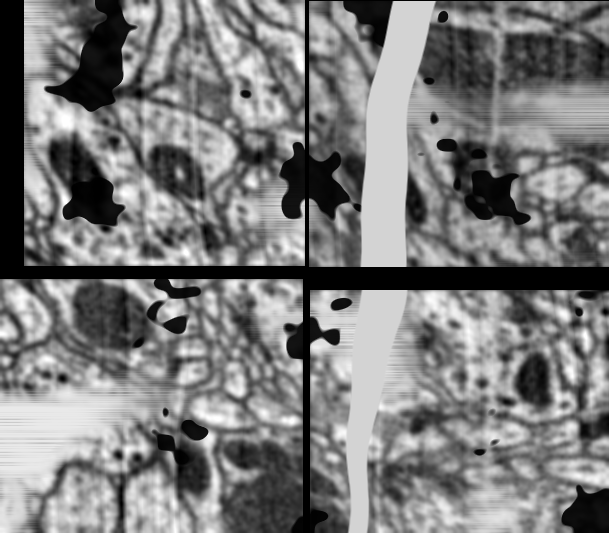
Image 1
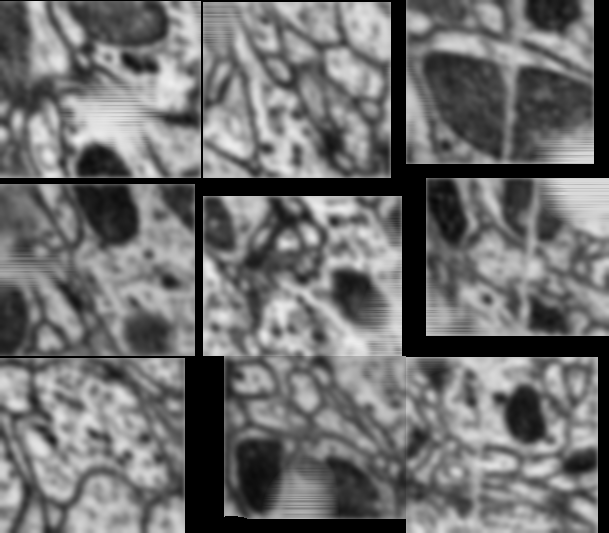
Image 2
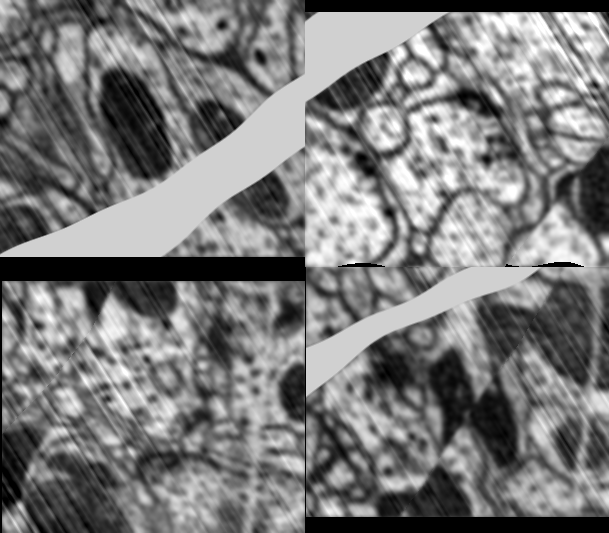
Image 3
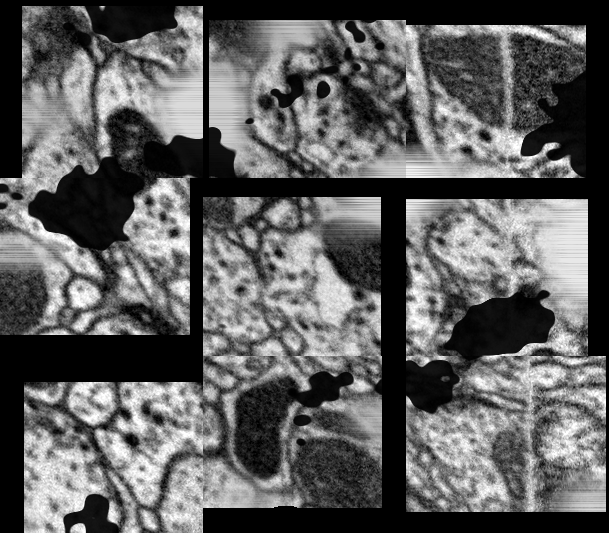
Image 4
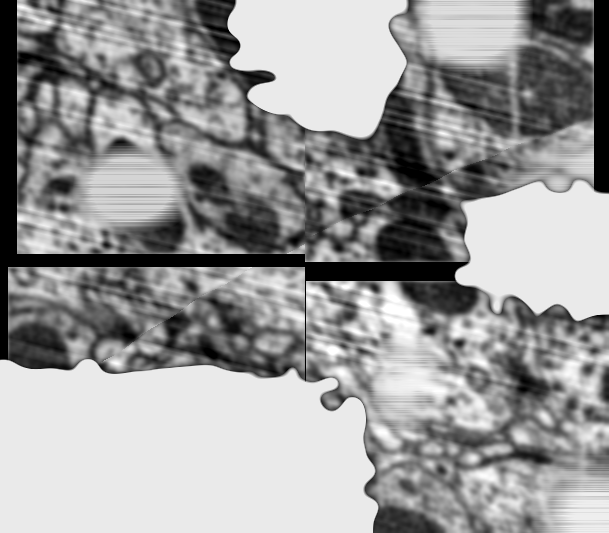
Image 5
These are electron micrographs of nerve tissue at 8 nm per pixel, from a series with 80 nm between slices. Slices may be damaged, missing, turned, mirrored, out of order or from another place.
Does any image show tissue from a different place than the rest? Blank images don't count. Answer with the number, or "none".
none

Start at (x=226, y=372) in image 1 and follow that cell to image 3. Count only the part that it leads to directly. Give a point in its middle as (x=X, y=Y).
(x=65, y=401)

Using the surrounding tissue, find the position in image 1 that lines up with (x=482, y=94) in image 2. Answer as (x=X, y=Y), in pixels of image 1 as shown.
(x=469, y=60)

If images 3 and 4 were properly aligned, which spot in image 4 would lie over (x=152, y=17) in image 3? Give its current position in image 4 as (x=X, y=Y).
(x=155, y=64)

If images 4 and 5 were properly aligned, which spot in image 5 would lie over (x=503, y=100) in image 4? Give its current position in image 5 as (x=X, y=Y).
(x=509, y=112)

